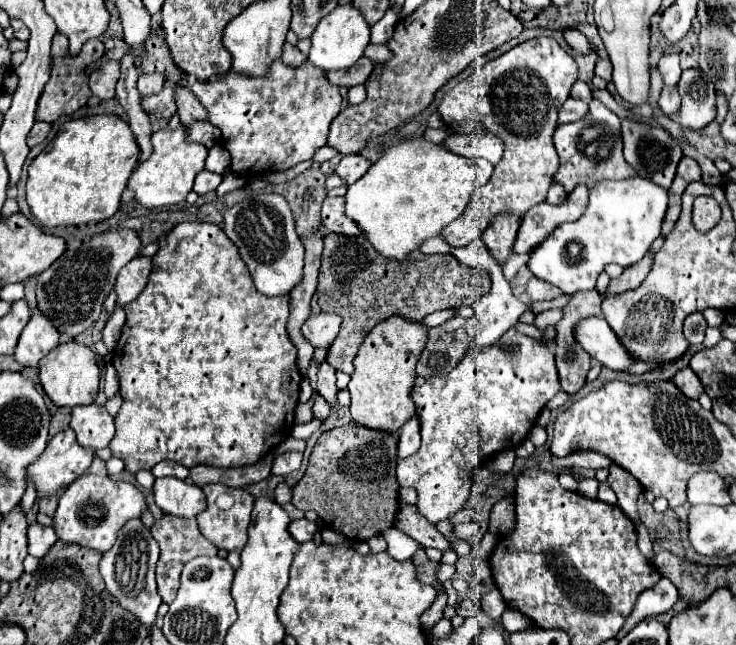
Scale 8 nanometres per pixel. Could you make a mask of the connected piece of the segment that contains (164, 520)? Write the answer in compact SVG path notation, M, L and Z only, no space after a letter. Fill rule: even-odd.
M163 514L153 524L151 534L153 534L153 538L157 540L157 544L161 548L161 556L159 556L159 562L157 562L157 586L159 586L159 594L161 594L161 598L163 598L165 604L171 604L175 600L175 594L177 594L177 588L179 588L179 576L181 576L183 566L191 558L195 558L195 556L215 556L217 548L207 538L203 538L203 534L199 532L195 520L175 518L171 514Z

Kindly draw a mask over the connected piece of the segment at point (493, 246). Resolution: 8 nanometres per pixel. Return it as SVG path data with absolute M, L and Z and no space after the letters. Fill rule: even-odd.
M513 214L497 216L489 226L489 230L485 230L483 240L499 266L505 266L505 262L513 254L511 246L517 238L517 230L519 230L519 218L515 218Z

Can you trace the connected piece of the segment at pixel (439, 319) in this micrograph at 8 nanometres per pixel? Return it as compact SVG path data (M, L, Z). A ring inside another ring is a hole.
M441 310L441 312L429 314L429 316L423 320L423 324L429 326L429 328L433 328L433 326L439 326L439 324L447 322L451 316L457 316L457 310Z

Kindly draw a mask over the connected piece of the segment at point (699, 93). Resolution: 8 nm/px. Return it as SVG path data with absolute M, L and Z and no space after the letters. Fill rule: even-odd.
M699 68L683 70L677 88L683 102L679 116L673 118L675 122L693 130L701 130L715 120L715 88Z

